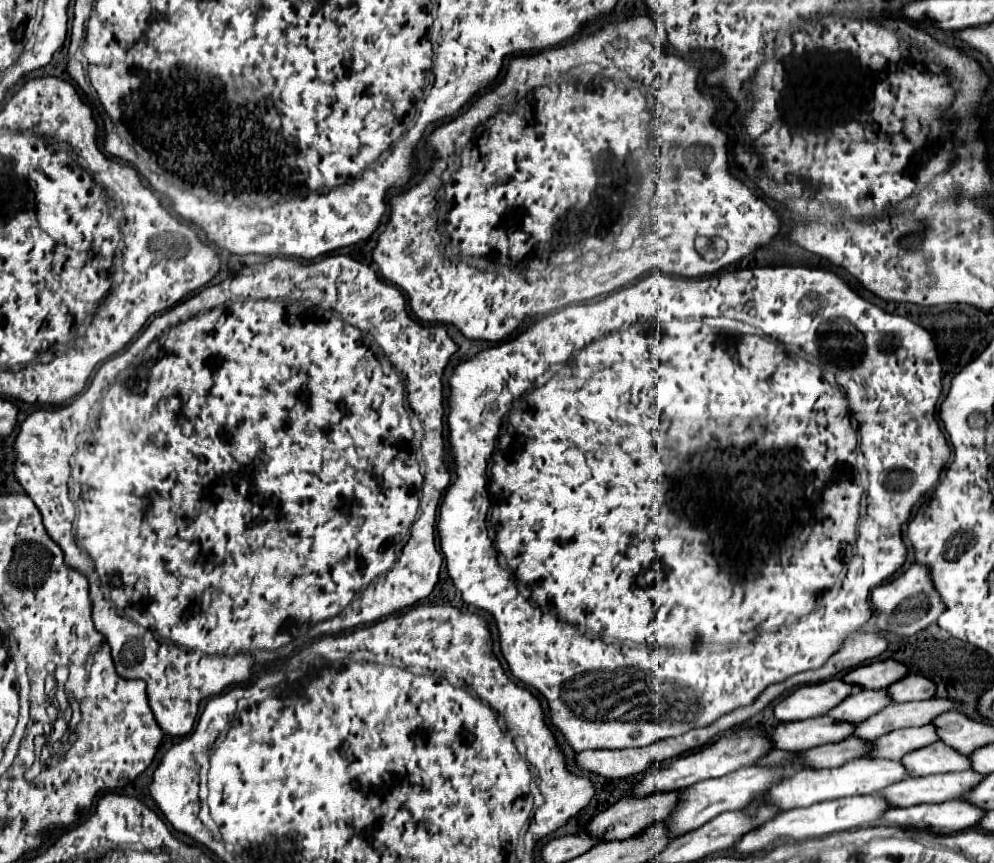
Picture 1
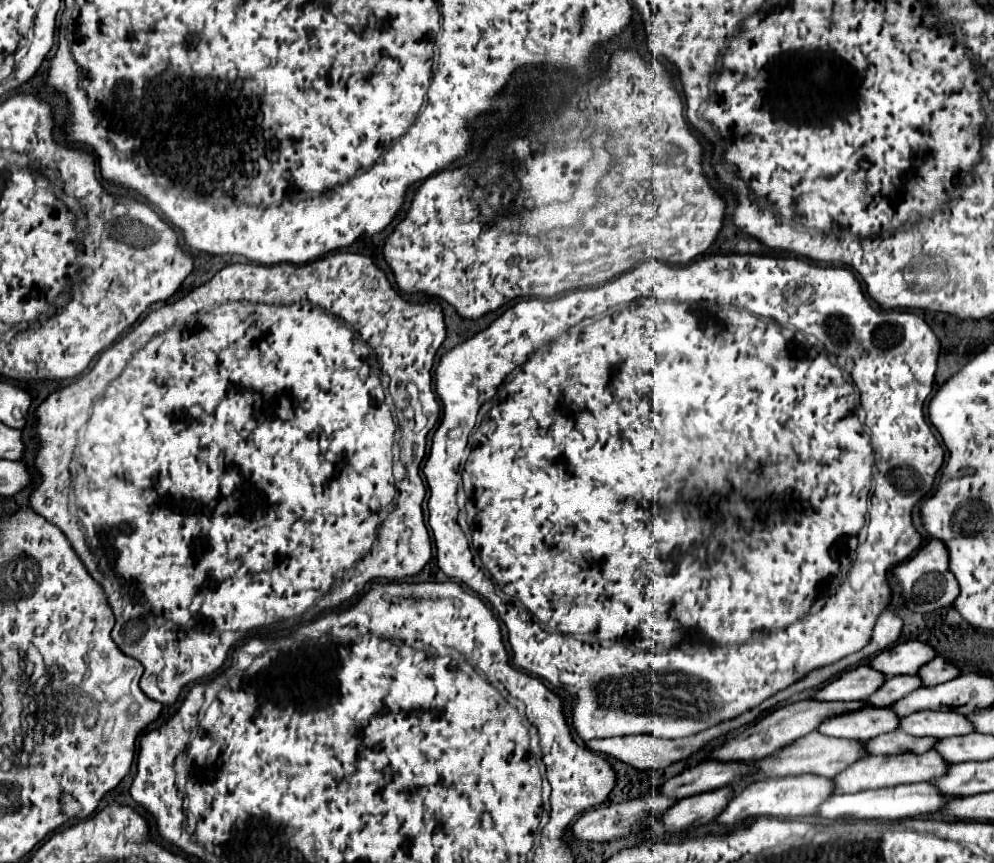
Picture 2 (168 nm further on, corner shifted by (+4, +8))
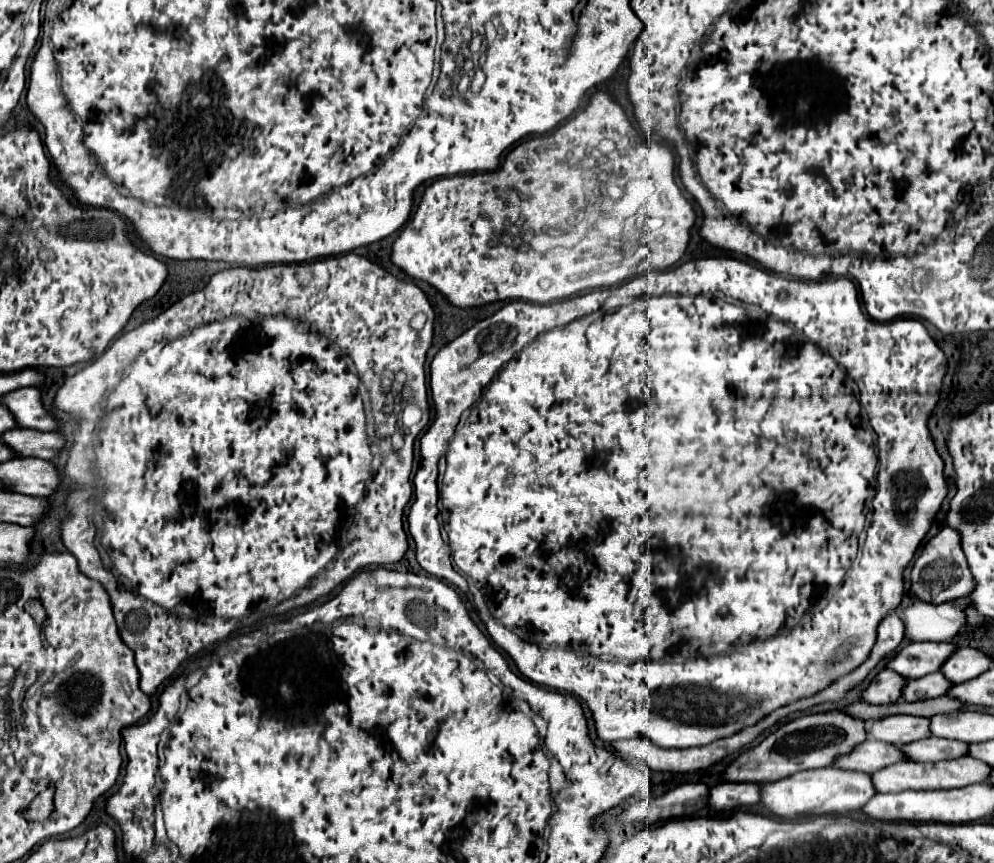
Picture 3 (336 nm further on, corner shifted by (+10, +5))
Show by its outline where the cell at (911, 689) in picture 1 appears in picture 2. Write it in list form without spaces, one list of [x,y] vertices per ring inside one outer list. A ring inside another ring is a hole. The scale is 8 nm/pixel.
[[[935,657],[935,659],[931,659],[929,663],[925,663],[925,665],[919,669],[919,673],[917,673],[917,677],[921,679],[921,683],[927,685],[927,687],[945,683],[945,681],[949,681],[949,679],[955,679],[957,675],[959,675],[957,667],[953,667],[951,663],[947,663],[947,661],[941,659],[941,657]]]

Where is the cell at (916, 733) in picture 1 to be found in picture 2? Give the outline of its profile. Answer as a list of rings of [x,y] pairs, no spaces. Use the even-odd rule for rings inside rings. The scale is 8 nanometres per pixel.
[[[917,711],[901,719],[901,729],[907,735],[915,737],[951,737],[951,735],[967,735],[973,731],[971,723],[955,713],[955,711]]]

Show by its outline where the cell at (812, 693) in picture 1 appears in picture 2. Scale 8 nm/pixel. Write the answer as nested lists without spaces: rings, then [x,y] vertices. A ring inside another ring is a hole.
[[[859,665],[845,671],[841,677],[829,681],[827,685],[819,687],[811,699],[813,701],[861,701],[871,693],[875,693],[883,681],[885,675],[873,671],[867,665]]]

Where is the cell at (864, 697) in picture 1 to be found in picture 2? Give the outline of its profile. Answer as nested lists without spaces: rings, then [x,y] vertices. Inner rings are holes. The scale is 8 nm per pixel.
[[[899,675],[899,677],[887,677],[885,683],[881,685],[881,689],[877,689],[873,695],[869,695],[869,699],[863,699],[863,703],[869,703],[875,709],[887,707],[891,703],[895,703],[897,699],[909,695],[911,691],[919,689],[921,681],[917,675],[909,677],[909,675]]]

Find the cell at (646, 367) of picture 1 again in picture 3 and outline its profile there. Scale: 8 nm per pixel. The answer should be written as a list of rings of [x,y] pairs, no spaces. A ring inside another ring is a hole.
[[[729,255],[689,260],[673,270],[651,272],[641,278],[633,278],[617,289],[597,290],[589,294],[587,290],[583,290],[551,304],[509,302],[499,312],[477,322],[459,338],[443,346],[431,362],[429,388],[435,416],[427,432],[419,440],[421,470],[417,470],[413,478],[415,500],[411,502],[407,516],[409,534],[415,542],[417,562],[427,574],[447,580],[461,590],[467,590],[467,580],[459,578],[451,564],[453,558],[455,566],[465,576],[469,576],[479,590],[483,590],[491,616],[509,628],[505,630],[493,618],[487,618],[485,628],[493,642],[513,658],[519,672],[531,682],[543,682],[553,690],[575,694],[583,702],[587,702],[589,710],[593,712],[599,738],[609,742],[615,742],[619,738],[649,738],[653,744],[663,748],[707,746],[707,742],[729,738],[731,734],[737,734],[739,730],[759,722],[759,718],[765,718],[771,710],[777,710],[779,706],[787,706],[791,702],[797,702],[799,698],[815,696],[819,690],[825,690],[831,682],[835,682],[835,678],[849,674],[851,670],[855,670],[855,666],[867,660],[867,654],[877,640],[879,622],[903,600],[903,572],[913,560],[919,542],[929,532],[935,514],[939,512],[941,502],[947,496],[943,460],[937,454],[935,442],[927,426],[929,416],[939,402],[945,374],[945,354],[927,334],[925,326],[913,318],[899,318],[889,324],[867,318],[861,312],[857,288],[851,280],[835,278],[827,282],[801,282],[775,272],[767,272]],[[763,280],[767,294],[761,294]],[[659,294],[703,294],[707,298]],[[614,295],[619,295],[629,304],[607,307],[607,299],[612,299]],[[719,298],[741,300],[743,304],[725,302]],[[777,298],[781,300],[781,306]],[[753,302],[759,306],[751,308],[755,306]],[[783,308],[791,310],[783,312]],[[795,318],[799,318],[799,330],[795,328]],[[569,322],[571,326],[565,326]],[[843,368],[855,382],[849,380]],[[855,384],[859,386],[859,390],[855,390]],[[485,386],[487,390],[483,390]],[[859,392],[861,406],[867,410],[871,426],[879,436],[877,496],[875,442],[873,432],[867,426],[863,408],[859,406]],[[463,410],[467,410],[467,414],[461,418]],[[451,432],[455,432],[453,438]],[[443,454],[447,456],[447,470],[439,490],[443,502],[441,518],[445,522],[451,550],[447,550],[447,544],[441,538],[435,506],[439,498],[435,486],[437,462]],[[639,498],[647,498],[647,506],[643,506],[643,510],[639,510]],[[867,514],[871,514],[871,526],[867,530],[863,552],[861,556],[857,556],[857,542],[861,530],[865,528]],[[835,590],[837,594],[829,596]],[[517,634],[531,642],[521,640]]]

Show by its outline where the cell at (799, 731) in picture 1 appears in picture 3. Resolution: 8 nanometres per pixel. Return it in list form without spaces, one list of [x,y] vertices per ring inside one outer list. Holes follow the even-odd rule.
[[[893,714],[881,720],[875,720],[869,728],[869,738],[891,742],[891,744],[907,744],[917,742],[919,738],[929,738],[929,718],[909,716],[909,714]]]

